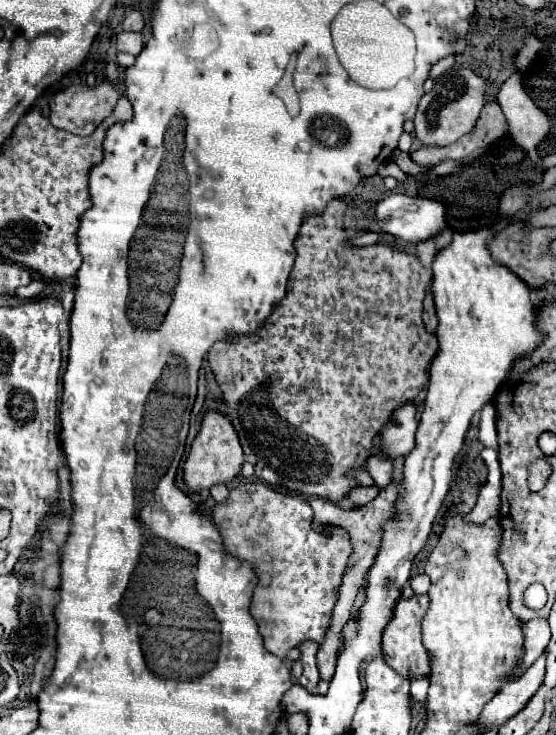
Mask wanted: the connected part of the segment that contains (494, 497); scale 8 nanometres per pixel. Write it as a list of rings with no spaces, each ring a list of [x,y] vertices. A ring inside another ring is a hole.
[[[484,448],[481,452],[481,458],[485,461],[487,467],[487,481],[485,487],[481,489],[481,493],[479,493],[479,499],[473,507],[473,511],[467,517],[475,523],[485,523],[487,519],[498,516],[502,491],[502,473],[498,452]]]

